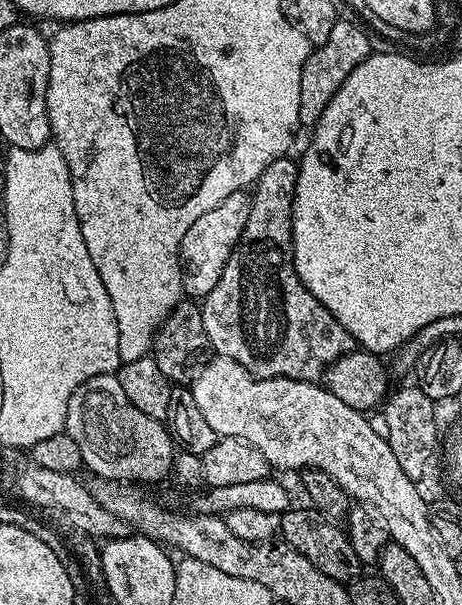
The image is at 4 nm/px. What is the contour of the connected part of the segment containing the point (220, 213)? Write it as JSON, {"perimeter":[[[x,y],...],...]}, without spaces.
{"perimeter":[[[249,192],[233,193],[224,199],[224,203],[216,203],[212,211],[204,211],[192,227],[184,235],[182,244],[178,249],[180,262],[180,289],[187,298],[201,299],[209,295],[212,287],[220,283],[220,275],[224,275],[224,267],[244,231],[244,223],[248,223],[248,211],[250,210]]]}

